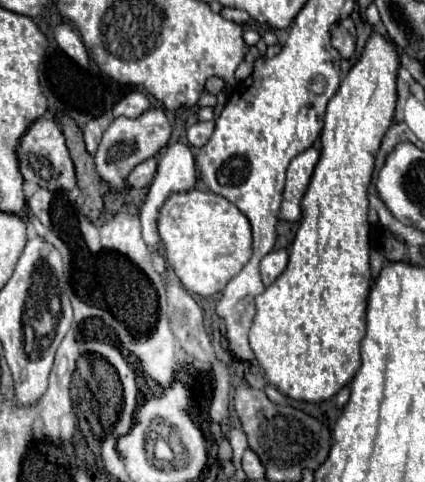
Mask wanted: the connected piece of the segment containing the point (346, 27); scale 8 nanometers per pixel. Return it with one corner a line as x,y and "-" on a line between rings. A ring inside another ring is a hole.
351,17
343,19
331,33
331,43
333,47
341,53
343,59
351,59
353,57
353,51
355,51
355,41
357,41
357,35
355,35
355,23

